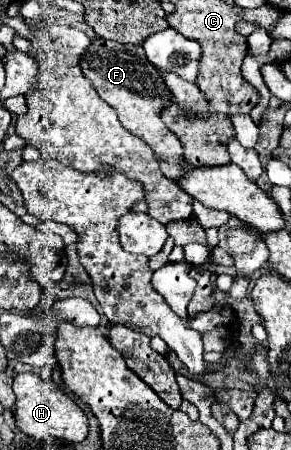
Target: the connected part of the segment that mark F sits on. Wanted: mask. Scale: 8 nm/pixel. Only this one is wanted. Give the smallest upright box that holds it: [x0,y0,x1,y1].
[81,37,187,179]

